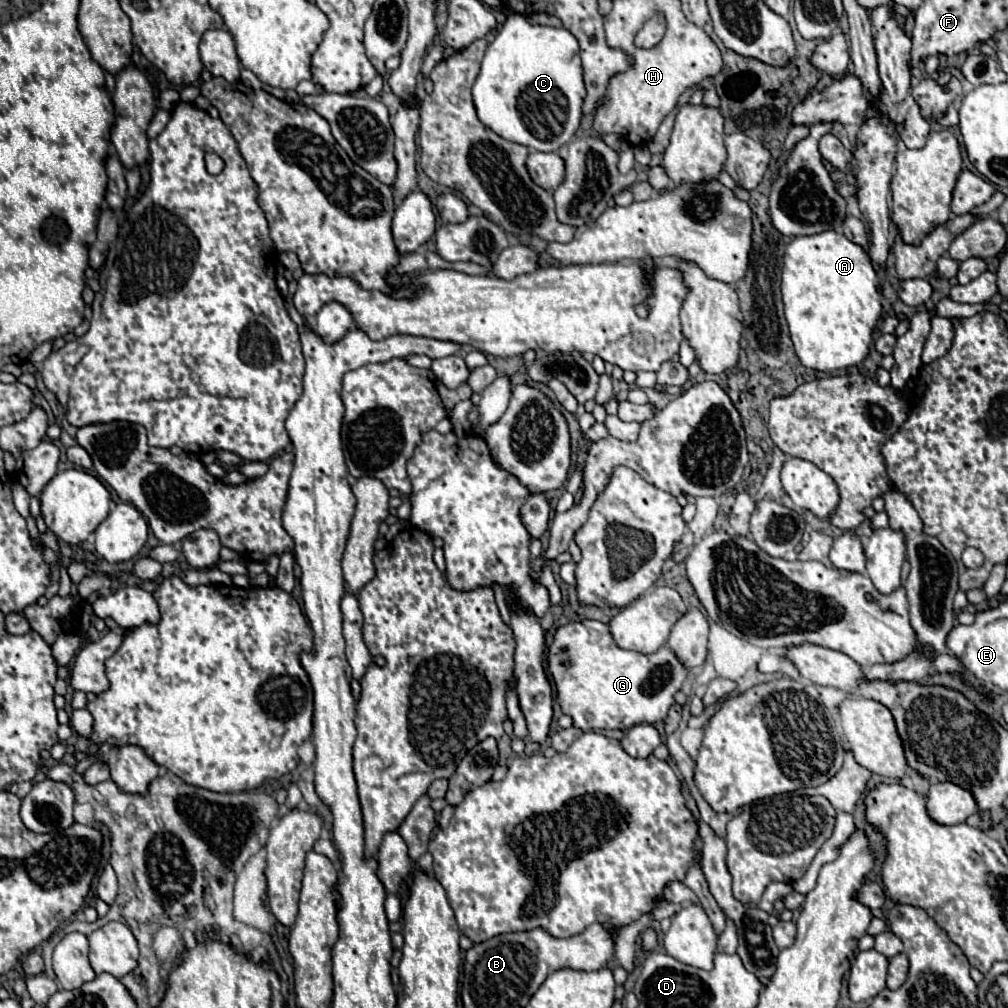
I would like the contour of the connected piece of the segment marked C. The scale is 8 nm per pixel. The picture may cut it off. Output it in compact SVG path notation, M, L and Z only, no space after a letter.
M508 14L494 42L490 42L486 48L478 78L472 88L480 122L510 142L536 148L540 152L556 152L576 134L582 120L582 100L586 90L578 52L578 42L566 28L530 24L520 14Z

